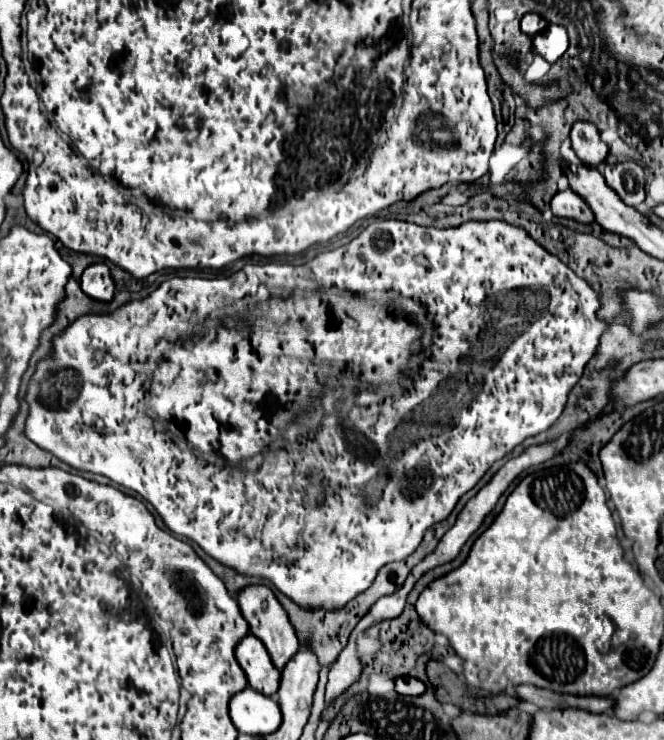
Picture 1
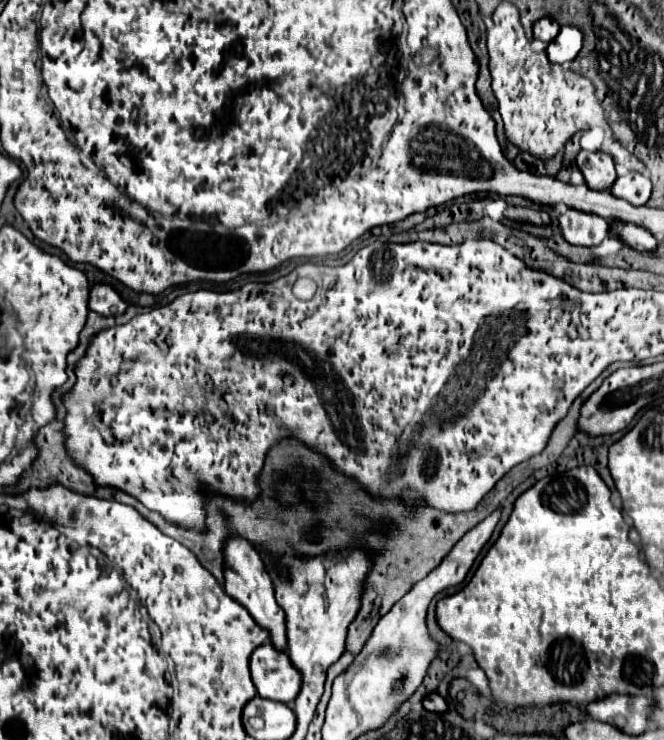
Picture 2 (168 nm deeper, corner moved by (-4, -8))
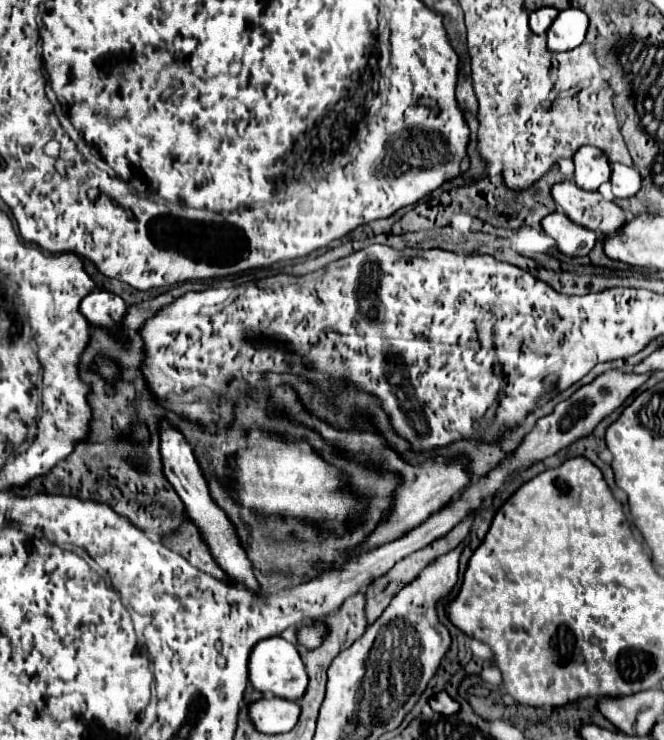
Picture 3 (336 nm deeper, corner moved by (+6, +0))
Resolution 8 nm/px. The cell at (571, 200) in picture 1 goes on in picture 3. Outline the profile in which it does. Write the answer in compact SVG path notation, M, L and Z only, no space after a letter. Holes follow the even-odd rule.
M559 212L545 216L541 226L545 234L557 242L557 250L571 258L587 256L597 242L597 234L589 232L587 228L581 228L579 224L573 224L565 214Z

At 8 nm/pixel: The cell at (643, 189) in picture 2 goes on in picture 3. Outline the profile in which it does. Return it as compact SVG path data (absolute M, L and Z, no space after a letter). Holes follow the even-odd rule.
M613 164L611 166L611 186L613 186L613 194L617 198L629 198L635 196L641 188L641 176L635 168L625 166L625 164Z

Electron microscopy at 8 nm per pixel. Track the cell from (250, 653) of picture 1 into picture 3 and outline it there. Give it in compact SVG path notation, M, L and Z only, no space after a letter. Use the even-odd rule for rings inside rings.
M275 636L275 638L267 638L261 644L257 644L257 648L253 648L251 652L251 660L249 660L249 676L253 686L263 692L263 694L273 694L277 698L285 698L285 700L297 700L303 698L307 692L307 672L305 672L305 664L295 648L293 642Z

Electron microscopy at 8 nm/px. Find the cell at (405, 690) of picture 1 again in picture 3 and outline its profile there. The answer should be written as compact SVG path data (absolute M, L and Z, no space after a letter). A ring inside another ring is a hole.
M439 692L437 696L433 696L433 698L429 700L429 704L431 704L431 708L433 708L435 712L445 714L445 716L457 714L457 712L461 710L461 706L459 706L447 692Z

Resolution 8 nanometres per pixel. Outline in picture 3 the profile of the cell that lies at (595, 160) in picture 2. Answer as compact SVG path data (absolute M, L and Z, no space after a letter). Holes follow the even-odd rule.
M585 146L575 156L575 184L585 190L597 190L611 178L611 166L599 148Z

